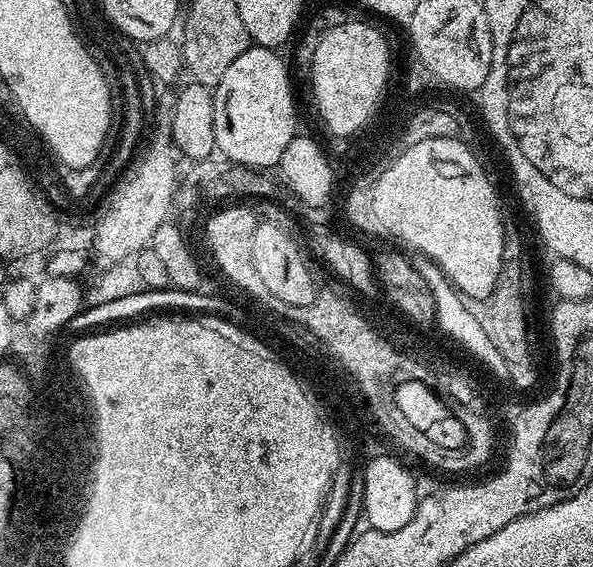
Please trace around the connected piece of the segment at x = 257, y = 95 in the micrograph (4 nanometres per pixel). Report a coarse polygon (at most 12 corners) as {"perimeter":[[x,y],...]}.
{"perimeter":[[250,45],[213,90],[217,150],[276,167],[298,133],[289,70]]}

